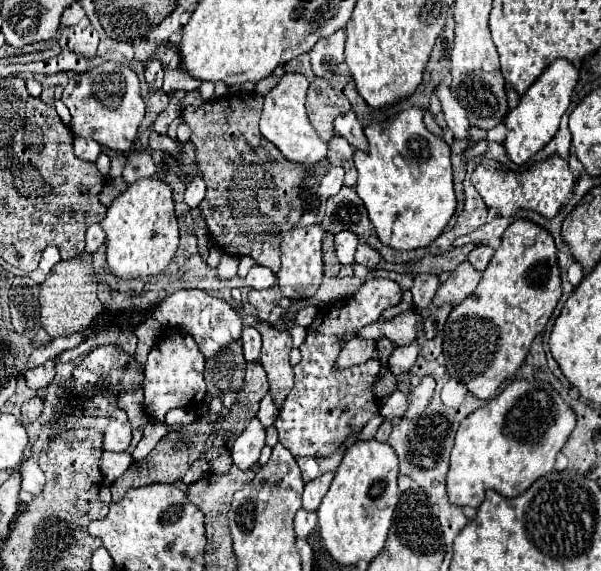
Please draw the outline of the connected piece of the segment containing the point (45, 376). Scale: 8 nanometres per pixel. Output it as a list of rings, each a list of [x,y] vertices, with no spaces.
[[[53,359],[45,361],[43,365],[39,365],[39,367],[35,367],[35,369],[27,369],[27,371],[25,371],[27,385],[29,385],[31,389],[35,389],[35,391],[47,387],[53,377],[55,377],[55,363],[53,363]]]

